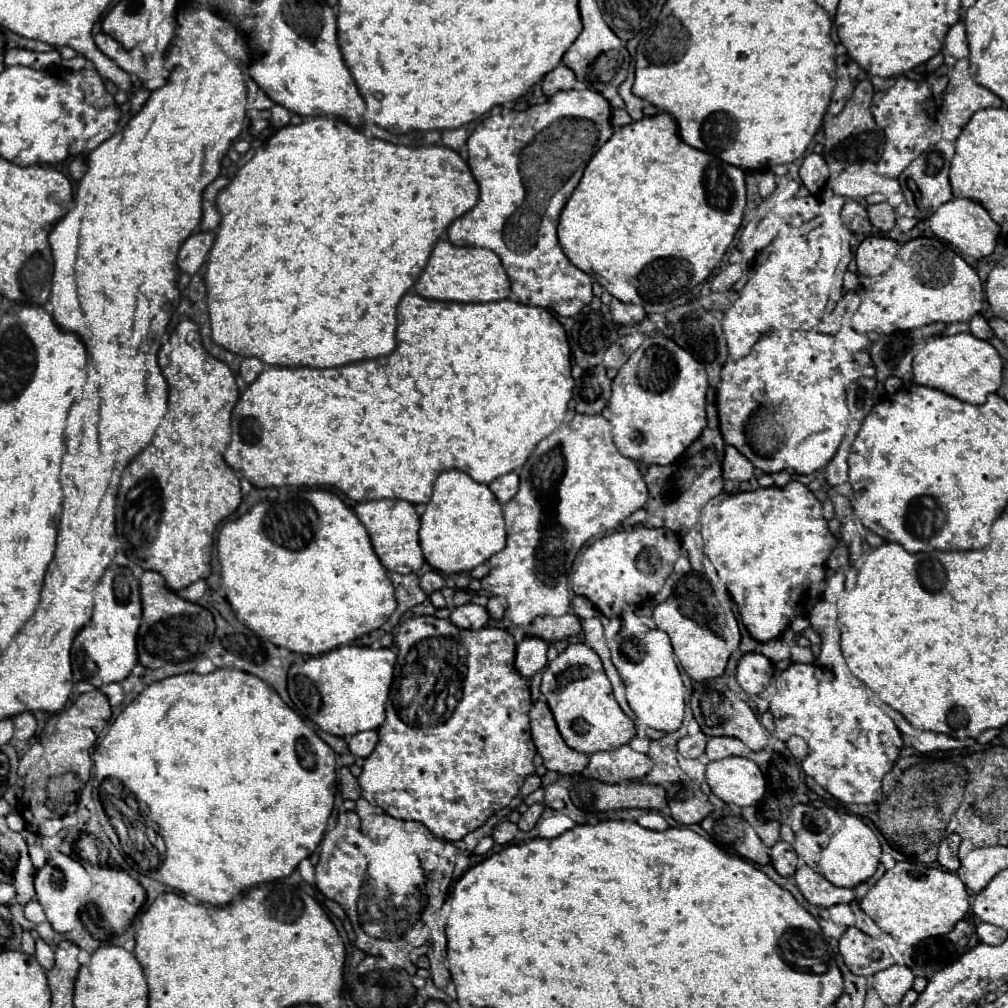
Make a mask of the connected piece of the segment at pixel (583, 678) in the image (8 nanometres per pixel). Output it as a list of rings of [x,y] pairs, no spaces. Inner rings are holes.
[[[585,643],[569,645],[543,671],[541,695],[553,713],[555,725],[569,747],[581,753],[597,753],[627,745],[635,737],[635,723],[621,711],[611,695],[611,685],[605,679],[601,659]]]

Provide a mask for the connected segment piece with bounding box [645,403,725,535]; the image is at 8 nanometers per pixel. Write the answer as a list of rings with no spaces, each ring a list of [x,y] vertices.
[[[707,403],[707,425],[701,435],[679,455],[679,463],[671,465],[651,465],[645,481],[649,487],[649,501],[645,505],[649,517],[645,527],[665,527],[673,533],[685,535],[693,529],[701,517],[703,507],[709,499],[723,493],[721,483],[721,457],[723,457],[723,437],[717,423],[717,411],[713,403]]]

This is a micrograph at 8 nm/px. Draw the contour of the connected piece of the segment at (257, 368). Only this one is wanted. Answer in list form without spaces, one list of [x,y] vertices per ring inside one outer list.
[[[247,357],[247,359],[241,363],[241,377],[243,377],[243,381],[245,381],[247,385],[251,385],[265,367],[267,367],[267,365],[265,365],[263,361],[259,361],[257,357]]]

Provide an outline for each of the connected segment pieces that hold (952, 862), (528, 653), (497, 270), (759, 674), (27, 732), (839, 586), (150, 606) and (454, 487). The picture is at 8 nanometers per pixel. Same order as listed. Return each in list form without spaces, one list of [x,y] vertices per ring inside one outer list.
[[[951,833],[939,847],[939,857],[937,861],[947,869],[947,871],[957,871],[961,867],[961,861],[957,857],[957,847],[959,847],[959,835]]]
[[[525,637],[515,649],[513,665],[515,665],[517,673],[525,679],[531,679],[535,673],[539,673],[547,665],[545,653],[547,653],[547,643],[543,639]]]
[[[437,241],[427,267],[423,269],[415,293],[435,301],[455,303],[489,303],[511,297],[511,285],[507,273],[499,261],[499,255],[483,247],[457,247],[451,241]]]
[[[759,651],[745,653],[737,667],[737,681],[749,695],[759,695],[773,677],[773,661]]]
[[[23,711],[23,713],[17,713],[13,719],[15,719],[15,733],[13,733],[13,737],[21,739],[21,741],[31,739],[33,733],[35,733],[35,727],[37,727],[37,721],[35,721],[33,713],[31,711]]]
[[[837,569],[831,579],[827,581],[827,589],[825,589],[825,599],[831,601],[831,603],[839,603],[839,599],[843,597],[845,593],[845,571],[843,569]]]
[[[145,571],[141,577],[141,607],[143,615],[137,631],[137,657],[143,667],[159,669],[167,663],[191,661],[209,649],[215,633],[213,615],[201,605],[181,599],[179,593],[169,591],[163,577],[155,571]]]
[[[449,469],[443,471],[433,487],[433,495],[421,515],[419,531],[425,561],[443,573],[471,571],[491,559],[493,553],[505,547],[505,521],[501,503],[487,485],[473,481],[467,473]]]

